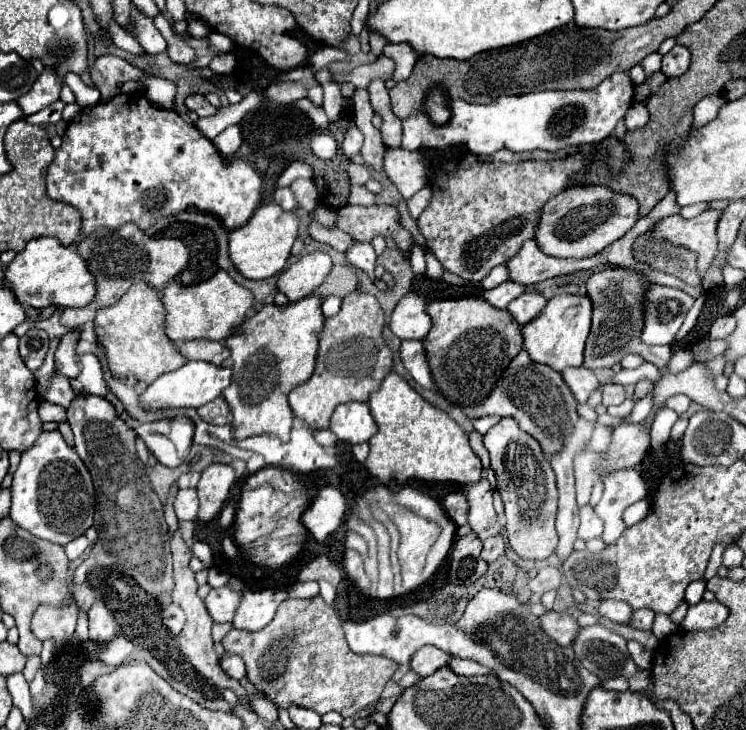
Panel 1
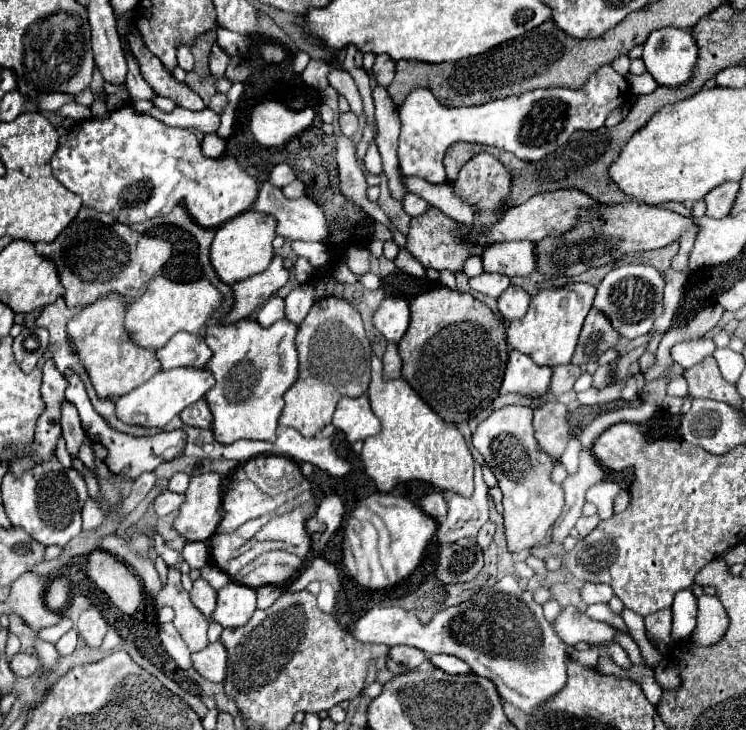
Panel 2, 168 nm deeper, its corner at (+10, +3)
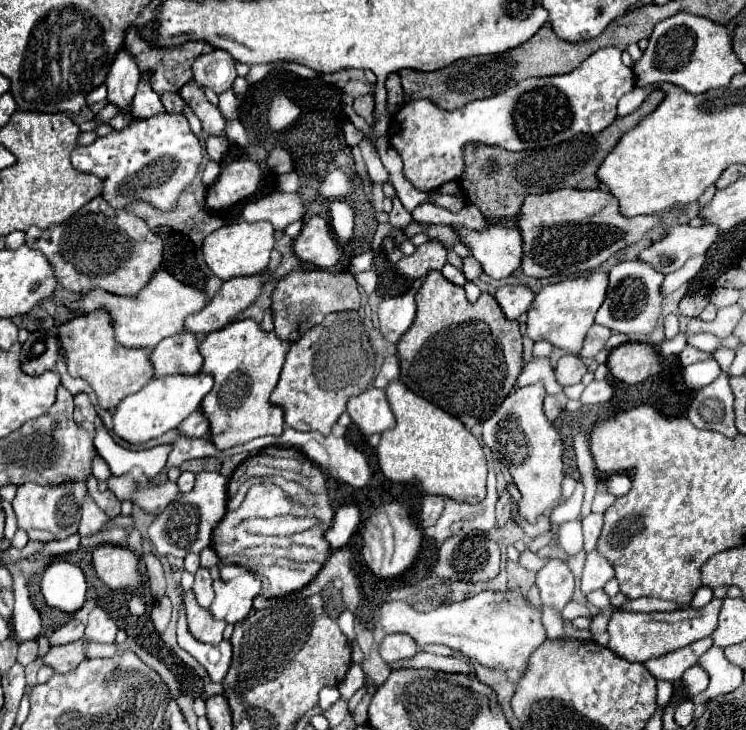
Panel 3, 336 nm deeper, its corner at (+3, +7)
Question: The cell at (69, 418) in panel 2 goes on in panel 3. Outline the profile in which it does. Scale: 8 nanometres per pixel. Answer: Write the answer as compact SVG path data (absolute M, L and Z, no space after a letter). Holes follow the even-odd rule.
M96 453L96 457L92 459L92 475L98 479L98 481L106 481L112 473L110 473L110 469L108 469L108 465L106 465L106 461Z

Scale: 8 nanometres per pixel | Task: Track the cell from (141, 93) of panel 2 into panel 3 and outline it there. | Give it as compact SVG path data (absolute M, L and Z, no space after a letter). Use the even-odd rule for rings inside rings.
M162 93L160 95L160 101L164 103L164 109L170 113L182 113L182 107L184 107L184 103L182 103L182 99L178 97L178 93Z

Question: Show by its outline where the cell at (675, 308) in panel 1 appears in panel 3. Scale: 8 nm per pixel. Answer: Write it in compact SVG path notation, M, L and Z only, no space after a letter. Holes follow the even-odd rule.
M626 261L626 263L614 265L608 277L610 281L608 281L606 299L596 313L596 323L624 335L654 331L656 321L662 315L662 307L664 307L664 295L662 295L664 275L652 269L648 263Z

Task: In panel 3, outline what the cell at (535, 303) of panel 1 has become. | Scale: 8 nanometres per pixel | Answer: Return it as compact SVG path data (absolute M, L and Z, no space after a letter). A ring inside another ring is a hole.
M506 285L506 287L500 287L496 293L494 293L498 305L502 307L504 315L508 319L518 319L522 313L528 311L530 303L534 301L534 293L524 287L524 285Z

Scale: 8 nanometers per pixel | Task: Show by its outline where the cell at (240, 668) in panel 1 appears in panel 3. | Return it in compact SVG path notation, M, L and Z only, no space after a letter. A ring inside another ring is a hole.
M178 605L178 623L176 623L176 633L178 633L178 645L188 651L210 675L210 679L214 683L220 683L226 677L226 671L230 667L230 657L232 657L232 647L228 639L222 639L218 645L210 645L210 643L200 643L196 641L188 627L186 627L186 619L184 619L186 611L184 605Z

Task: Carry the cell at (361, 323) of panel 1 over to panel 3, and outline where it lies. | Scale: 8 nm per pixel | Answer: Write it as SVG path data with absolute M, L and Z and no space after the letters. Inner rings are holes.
M358 311L330 313L292 345L270 401L284 409L288 427L328 435L332 425L346 411L348 397L360 395L372 385L374 361L376 353Z

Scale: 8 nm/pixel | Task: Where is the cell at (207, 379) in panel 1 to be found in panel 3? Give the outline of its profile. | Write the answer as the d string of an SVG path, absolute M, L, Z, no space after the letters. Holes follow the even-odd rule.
M208 373L196 375L166 375L154 377L138 393L132 393L120 401L114 411L114 431L128 443L146 443L164 435L170 429L176 429L192 411L196 411L202 399L212 389L214 377Z

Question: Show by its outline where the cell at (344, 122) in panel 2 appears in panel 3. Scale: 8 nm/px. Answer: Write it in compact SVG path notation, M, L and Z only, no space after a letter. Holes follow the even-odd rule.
M368 93L368 95L362 95L358 99L354 99L354 111L366 119L368 123L372 123L372 113L374 113L374 97Z

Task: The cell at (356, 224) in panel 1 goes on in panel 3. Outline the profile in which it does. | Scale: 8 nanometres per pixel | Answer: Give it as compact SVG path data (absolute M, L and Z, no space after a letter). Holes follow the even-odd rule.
M430 271L424 277L422 287L416 293L416 305L418 311L412 329L408 329L408 333L404 333L398 343L402 369L400 379L414 393L460 419L466 429L472 429L476 423L492 417L498 405L514 389L516 379L522 371L522 335L518 329L518 321L508 321L498 301L490 293L480 293L478 301L470 303L464 289L450 283L440 271Z

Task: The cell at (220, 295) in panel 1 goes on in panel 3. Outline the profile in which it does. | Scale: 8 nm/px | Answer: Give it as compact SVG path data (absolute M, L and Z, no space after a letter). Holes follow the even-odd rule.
M160 269L154 273L152 281L134 297L120 297L112 293L104 293L102 289L94 289L94 293L80 295L76 299L68 299L66 305L76 313L96 311L100 307L108 309L114 319L116 341L124 347L150 347L154 349L164 337L176 335L184 331L184 321L188 315L198 313L206 305L208 297L204 289L196 289L192 285L184 285L176 281L168 271Z

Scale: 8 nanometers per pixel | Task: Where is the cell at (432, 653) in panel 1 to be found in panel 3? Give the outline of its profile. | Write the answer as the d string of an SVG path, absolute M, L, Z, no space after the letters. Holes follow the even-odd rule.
M404 633L386 635L380 645L380 655L386 663L412 659L412 657L416 657L418 651L420 651L420 647L416 645L416 641L412 641L412 637L404 635Z

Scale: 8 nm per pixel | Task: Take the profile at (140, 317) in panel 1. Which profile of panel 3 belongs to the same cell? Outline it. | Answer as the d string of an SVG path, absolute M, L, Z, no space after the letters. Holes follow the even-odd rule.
M96 309L92 313L80 313L58 327L58 341L64 349L68 373L72 377L82 377L90 383L98 395L102 409L114 411L116 405L130 393L140 391L152 377L152 361L146 349L124 347L114 337L114 323L106 309Z

